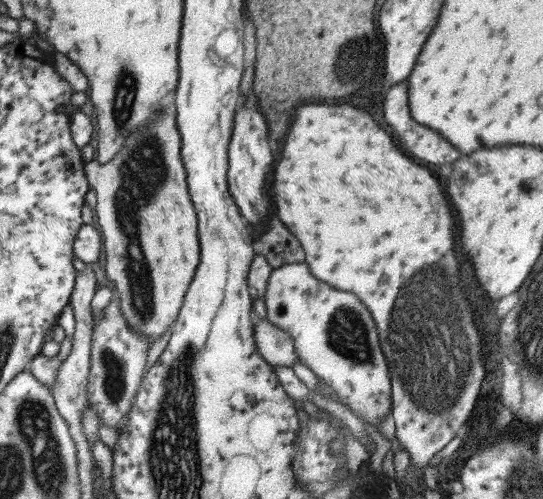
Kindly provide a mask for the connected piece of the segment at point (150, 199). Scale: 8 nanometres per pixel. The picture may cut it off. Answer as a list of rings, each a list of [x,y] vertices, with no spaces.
[[[163,109],[149,124],[125,137],[125,145],[113,157],[113,163],[83,165],[82,170],[88,187],[95,191],[95,219],[104,239],[106,255],[105,275],[115,285],[123,320],[131,332],[153,343],[176,321],[183,296],[199,263],[199,244],[196,213],[187,193],[186,173],[181,163],[181,139],[176,129],[175,112],[169,114]]]

